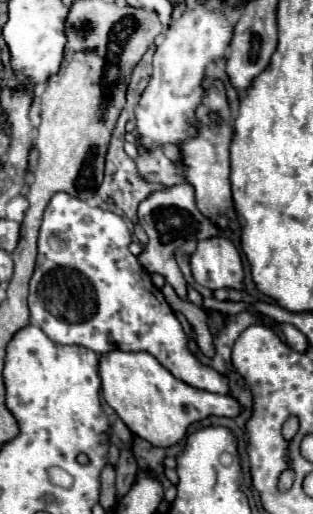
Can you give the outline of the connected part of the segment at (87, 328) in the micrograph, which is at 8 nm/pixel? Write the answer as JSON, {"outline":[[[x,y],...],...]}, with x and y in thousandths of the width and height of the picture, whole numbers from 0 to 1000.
{"outline":[[[182,375],[144,414],[125,449],[118,477],[118,516],[93,551],[93,605],[99,628],[125,632],[157,660],[195,671],[259,671],[310,691],[329,691],[335,679],[374,675],[387,683],[470,683],[482,687],[553,733],[597,745],[604,753],[649,757],[668,765],[725,768],[732,737],[693,726],[681,714],[649,710],[604,679],[597,652],[578,640],[559,609],[534,593],[521,570],[489,554],[482,535],[444,512],[431,496],[412,488],[419,453],[399,430],[323,403],[297,403],[278,391],[227,383],[214,375]]]}

